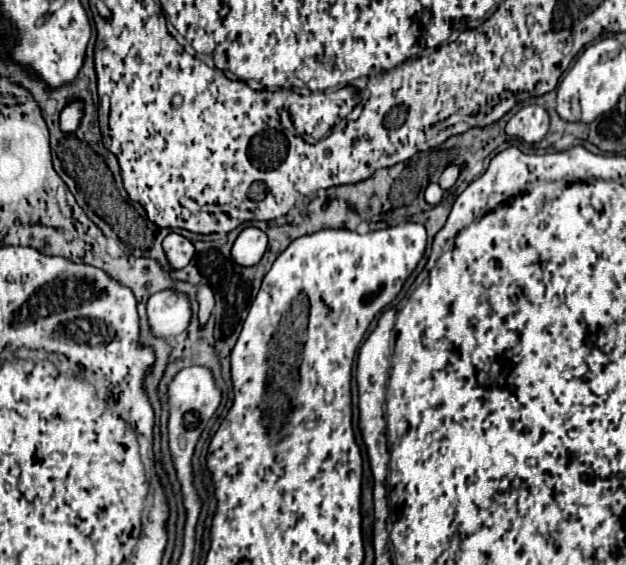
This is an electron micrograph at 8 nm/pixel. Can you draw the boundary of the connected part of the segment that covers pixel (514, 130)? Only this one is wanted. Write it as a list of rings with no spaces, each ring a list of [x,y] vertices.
[[[526,105],[522,107],[504,129],[506,135],[518,137],[526,143],[540,143],[548,133],[548,113],[544,107]]]

